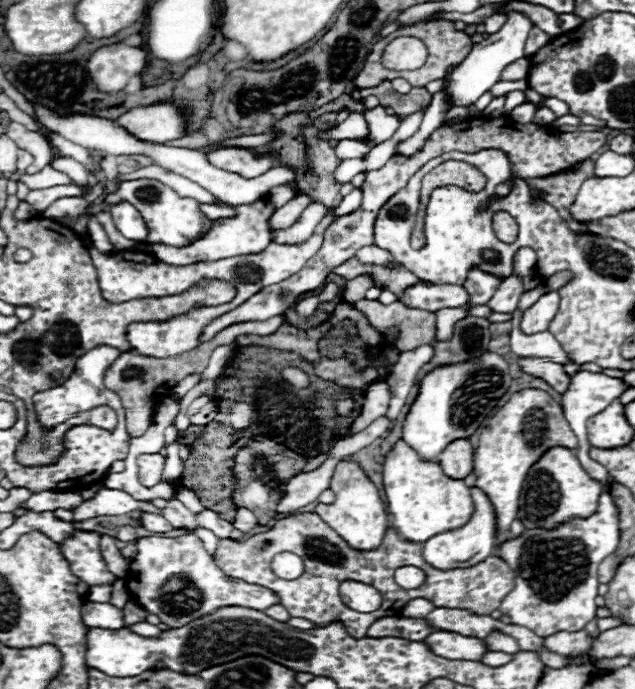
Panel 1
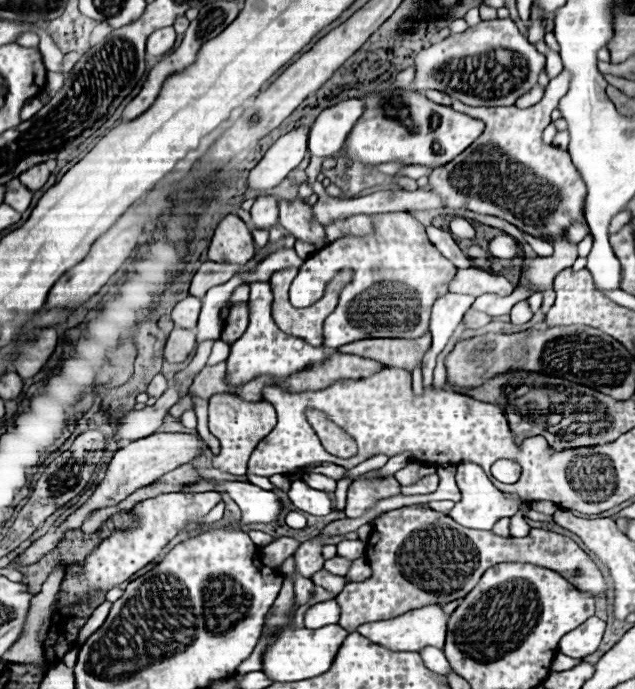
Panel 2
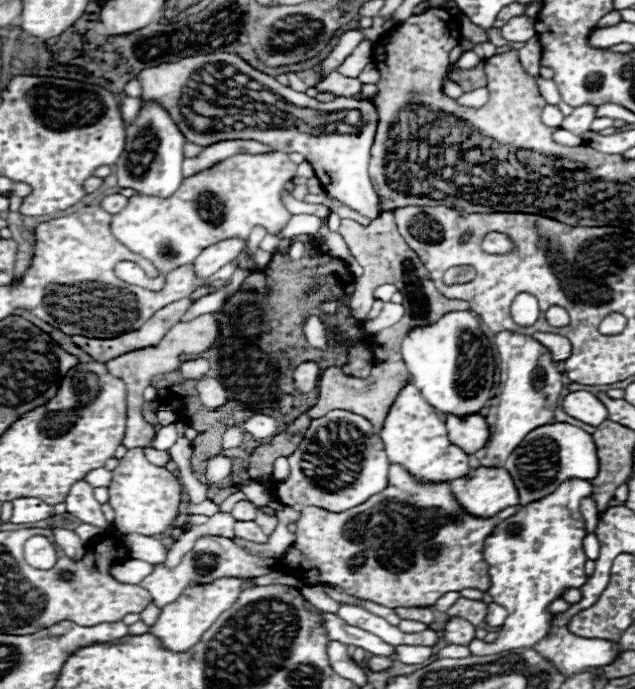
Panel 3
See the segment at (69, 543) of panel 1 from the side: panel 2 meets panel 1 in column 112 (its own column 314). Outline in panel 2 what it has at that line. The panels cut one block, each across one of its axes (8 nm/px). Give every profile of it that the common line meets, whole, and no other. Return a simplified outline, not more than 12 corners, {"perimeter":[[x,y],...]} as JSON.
{"perimeter":[[326,570],[316,572],[312,582],[338,594],[344,578]]}

